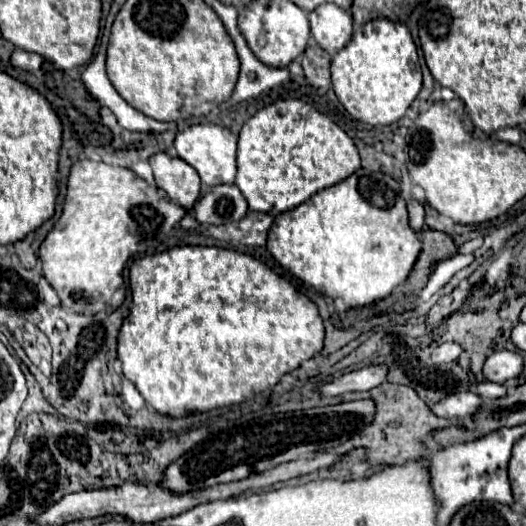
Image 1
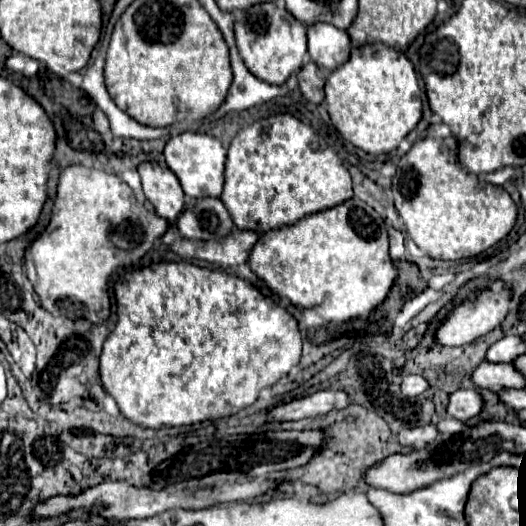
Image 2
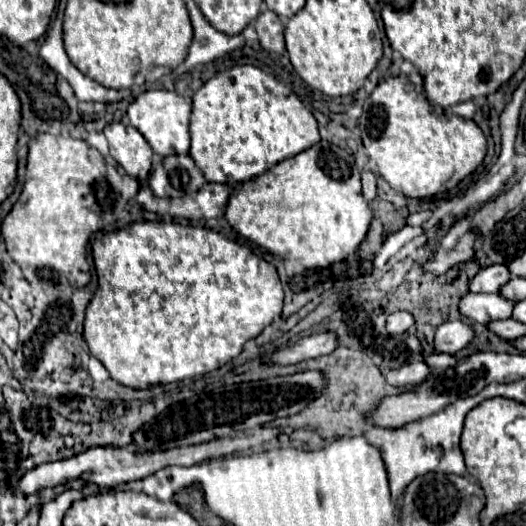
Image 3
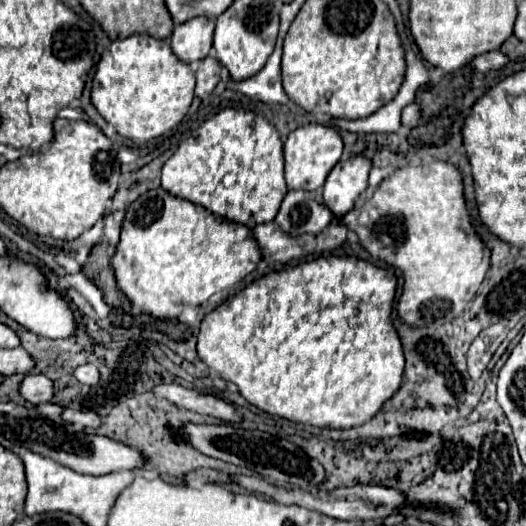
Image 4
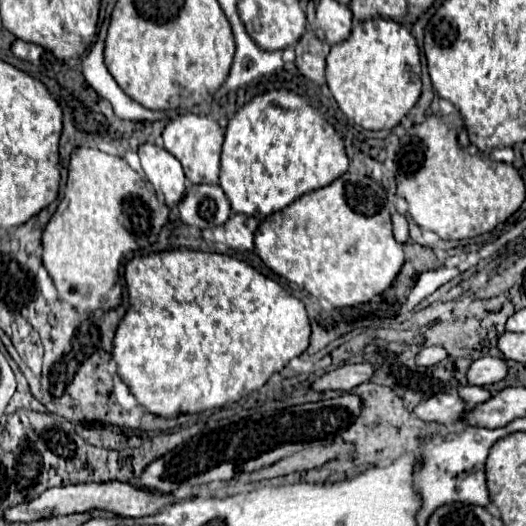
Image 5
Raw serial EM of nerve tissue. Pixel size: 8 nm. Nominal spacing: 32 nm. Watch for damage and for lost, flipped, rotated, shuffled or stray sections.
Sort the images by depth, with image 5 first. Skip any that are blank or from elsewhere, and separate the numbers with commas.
5, 1, 3, 2, 4

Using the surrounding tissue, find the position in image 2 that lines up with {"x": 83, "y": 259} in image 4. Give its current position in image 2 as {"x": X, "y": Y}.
{"x": 422, "y": 274}

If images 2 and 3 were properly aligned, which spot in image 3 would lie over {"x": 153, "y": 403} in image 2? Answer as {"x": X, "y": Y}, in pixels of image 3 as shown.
{"x": 139, "y": 363}

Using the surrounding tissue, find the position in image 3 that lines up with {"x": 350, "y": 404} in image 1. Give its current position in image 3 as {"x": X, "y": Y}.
{"x": 308, "y": 371}

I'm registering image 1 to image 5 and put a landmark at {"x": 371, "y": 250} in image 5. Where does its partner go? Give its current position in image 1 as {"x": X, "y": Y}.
{"x": 390, "y": 243}

